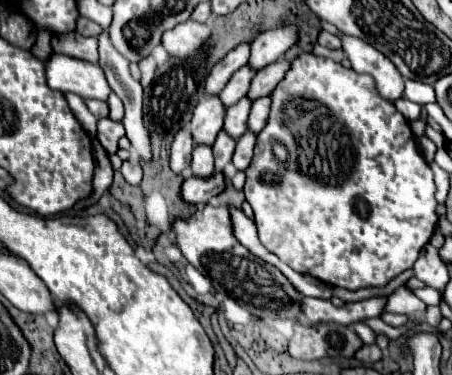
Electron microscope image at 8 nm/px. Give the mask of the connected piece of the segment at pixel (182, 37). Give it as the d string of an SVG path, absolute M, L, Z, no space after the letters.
M187 20L187 22L175 26L173 30L167 30L163 34L161 44L165 46L165 50L171 56L187 60L191 54L195 54L203 48L203 44L209 40L209 36L211 36L211 30L207 24Z

